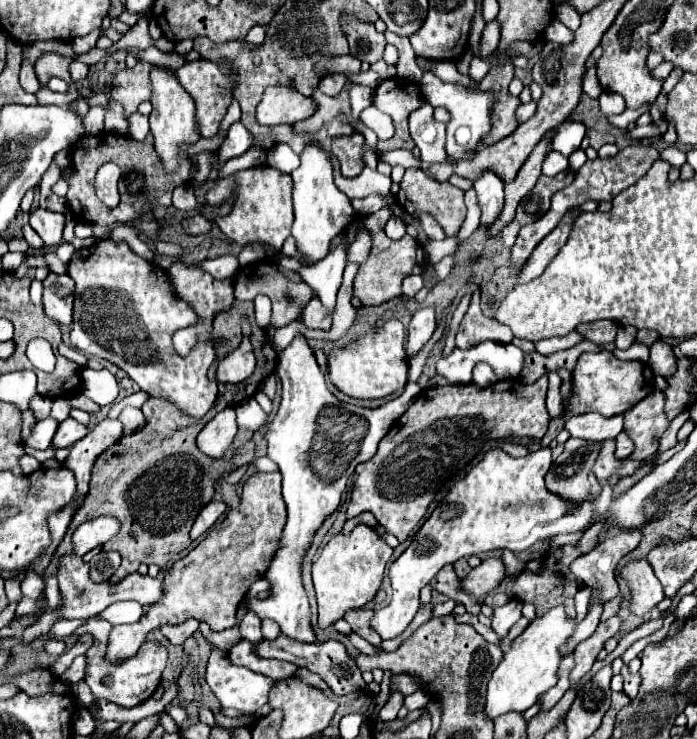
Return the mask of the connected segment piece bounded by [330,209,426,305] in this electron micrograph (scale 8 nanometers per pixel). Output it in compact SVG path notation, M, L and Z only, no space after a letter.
M381 209L374 215L368 215L364 219L356 219L346 229L346 233L338 235L330 245L330 249L334 249L340 243L352 243L354 237L356 237L356 231L360 227L366 227L372 233L372 253L370 253L368 261L360 265L360 269L356 273L356 279L354 279L354 297L358 297L362 301L362 305L380 305L380 303L386 303L386 301L398 297L404 277L422 275L422 267L426 267L423 247L416 243L410 235L406 235L400 241L392 241L390 237L386 237L384 225L391 217L392 213L389 210Z

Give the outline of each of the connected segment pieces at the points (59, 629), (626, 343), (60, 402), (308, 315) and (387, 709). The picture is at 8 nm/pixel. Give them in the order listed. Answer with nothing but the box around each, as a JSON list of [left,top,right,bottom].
[[50,619,84,637],[616,327,636,349],[50,399,70,421],[302,295,332,329],[378,691,404,721]]

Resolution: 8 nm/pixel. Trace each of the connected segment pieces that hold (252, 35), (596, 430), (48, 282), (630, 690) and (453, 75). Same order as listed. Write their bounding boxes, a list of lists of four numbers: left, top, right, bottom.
[[246,25,266,45],[566,413,622,441],[44,273,74,325],[620,663,640,699],[434,63,470,83]]

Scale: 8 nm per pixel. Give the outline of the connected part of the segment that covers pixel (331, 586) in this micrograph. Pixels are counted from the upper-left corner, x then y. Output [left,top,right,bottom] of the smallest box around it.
[312,525,392,627]

